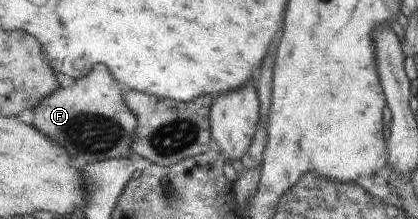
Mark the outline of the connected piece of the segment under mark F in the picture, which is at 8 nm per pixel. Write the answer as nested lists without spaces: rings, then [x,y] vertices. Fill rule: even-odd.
[[[96,65],[88,74],[75,79],[74,85],[60,86],[36,103],[32,125],[54,139],[54,143],[60,143],[72,159],[97,162],[108,158],[130,158],[130,144],[138,120],[126,105],[124,89],[106,66]]]

